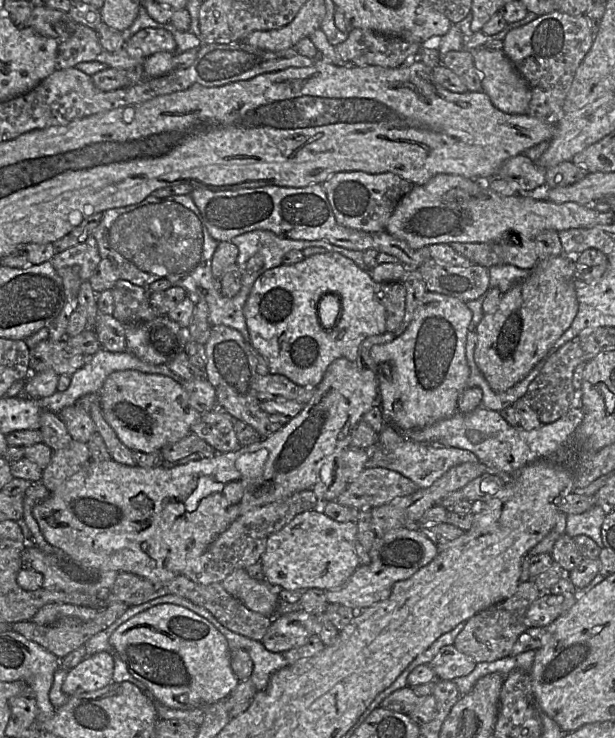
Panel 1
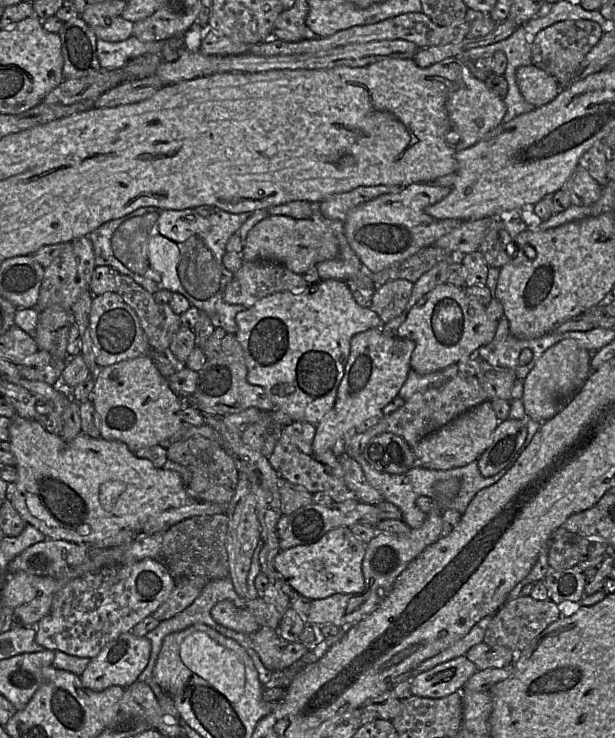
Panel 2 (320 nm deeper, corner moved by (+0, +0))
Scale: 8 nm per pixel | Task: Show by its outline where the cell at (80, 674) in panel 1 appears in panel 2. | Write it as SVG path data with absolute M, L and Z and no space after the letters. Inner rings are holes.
M125 632L110 641L100 653L92 658L84 672L79 676L82 685L92 691L100 692L111 686L129 687L137 681L147 667L151 653L151 643L144 637L137 637L132 632Z

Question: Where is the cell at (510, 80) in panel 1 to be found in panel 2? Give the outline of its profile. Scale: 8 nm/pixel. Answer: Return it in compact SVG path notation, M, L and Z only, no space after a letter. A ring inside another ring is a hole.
M533 64L519 67L516 81L524 99L535 108L551 102L562 90L554 77Z

